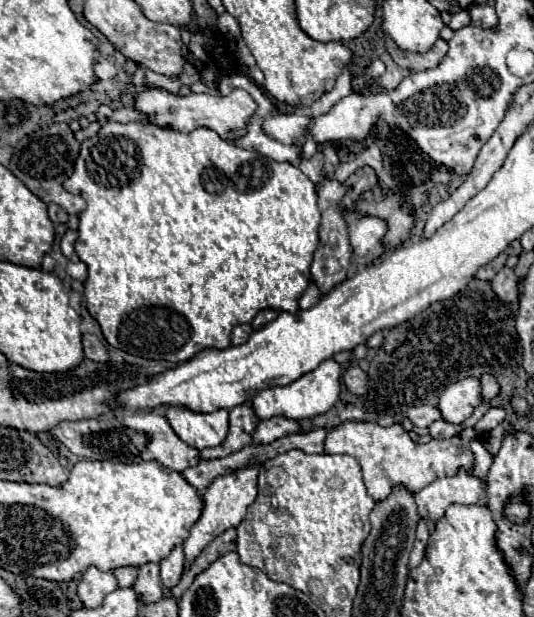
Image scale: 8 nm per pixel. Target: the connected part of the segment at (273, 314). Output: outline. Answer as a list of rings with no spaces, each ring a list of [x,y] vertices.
[[[262,309],[262,311],[258,311],[258,315],[254,317],[252,327],[254,327],[254,329],[262,329],[266,323],[270,323],[270,321],[276,319],[276,317],[278,317],[278,309]]]

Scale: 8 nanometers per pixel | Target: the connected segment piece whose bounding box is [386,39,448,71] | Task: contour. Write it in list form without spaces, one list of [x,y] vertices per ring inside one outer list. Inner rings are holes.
[[[386,39],[386,49],[400,67],[408,71],[426,71],[436,67],[444,59],[448,51],[448,43],[444,39],[438,39],[428,53],[410,53],[410,51],[402,51],[392,39]]]

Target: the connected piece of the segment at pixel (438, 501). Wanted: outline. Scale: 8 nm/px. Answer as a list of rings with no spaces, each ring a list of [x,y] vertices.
[[[460,467],[456,475],[442,477],[416,493],[420,517],[428,517],[434,525],[450,503],[478,503],[486,495],[486,481],[476,477],[472,469]]]

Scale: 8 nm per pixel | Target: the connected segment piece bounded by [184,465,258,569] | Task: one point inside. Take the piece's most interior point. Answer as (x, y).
(225, 502)

